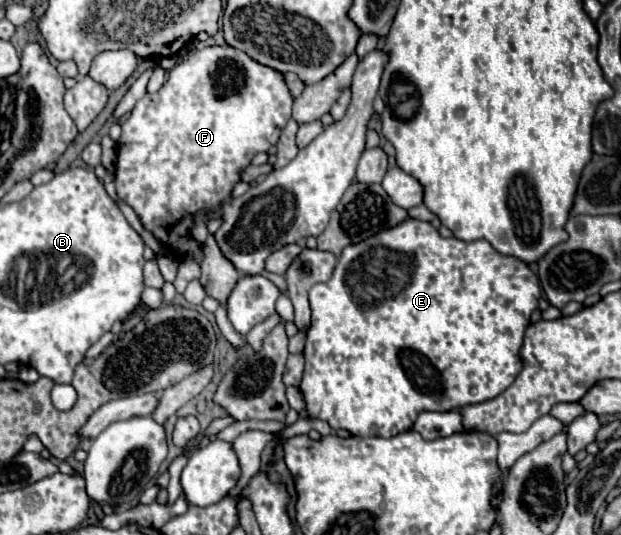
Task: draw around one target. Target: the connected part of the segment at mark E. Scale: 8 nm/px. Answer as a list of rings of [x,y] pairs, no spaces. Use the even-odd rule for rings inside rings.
[[[406,218],[396,228],[386,228],[384,232],[378,232],[376,236],[362,240],[360,244],[350,244],[340,254],[332,278],[324,284],[316,284],[310,290],[312,324],[306,336],[306,348],[304,348],[306,368],[304,368],[304,376],[300,384],[300,392],[304,396],[310,418],[326,420],[334,430],[348,430],[354,436],[392,438],[412,428],[420,410],[444,412],[444,410],[464,408],[468,404],[478,404],[478,402],[496,398],[502,390],[506,390],[514,382],[514,378],[522,370],[518,350],[522,346],[522,338],[530,322],[530,314],[538,308],[538,298],[540,298],[538,278],[528,268],[528,264],[524,264],[520,258],[500,254],[486,240],[464,242],[454,236],[442,238],[440,232],[430,222],[424,222],[424,220]],[[472,386],[476,386],[476,394],[470,392]]]

